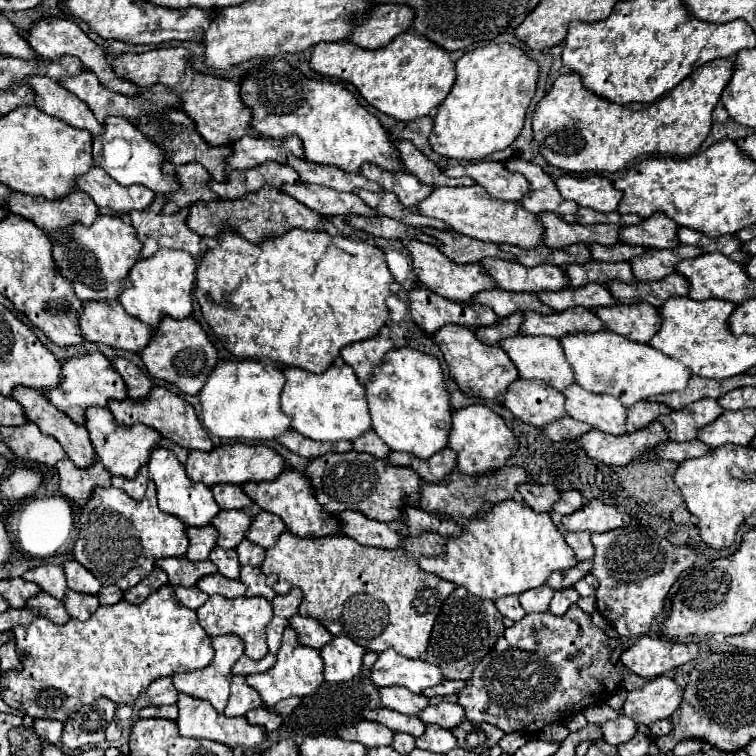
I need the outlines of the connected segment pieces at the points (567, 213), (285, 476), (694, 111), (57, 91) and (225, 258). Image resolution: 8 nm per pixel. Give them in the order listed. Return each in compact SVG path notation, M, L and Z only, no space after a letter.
M508 159L504 165L508 167L508 171L522 173L530 183L530 193L524 195L524 199L520 199L520 205L526 211L530 211L530 213L552 211L552 213L560 215L560 219L564 219L566 223L576 223L578 205L574 201L564 199L558 193L552 177L546 175L540 165L524 161L524 159Z
M284 469L274 481L264 481L264 483L244 483L242 491L260 505L260 509L278 515L286 529L298 537L326 537L326 535L336 535L340 531L338 521L332 519L330 513L322 511L320 503L316 501L310 481L306 479L304 473L294 471L294 469Z
M716 59L700 69L694 71L694 77L686 77L676 89L666 93L660 101L646 105L614 105L612 101L606 101L604 97L596 97L594 91L586 89L582 79L576 73L560 75L554 81L552 91L538 103L534 117L532 117L532 129L534 139L540 145L540 153L548 163L554 167L584 175L584 173L614 173L624 169L628 163L634 163L640 155L690 155L700 149L704 139L708 137L712 129L712 111L716 103L720 101L720 95L734 73L734 61L732 59Z
M32 75L32 79L28 79L28 85L36 93L36 107L40 111L58 117L72 127L86 129L94 135L102 133L102 125L96 121L92 111L58 81L52 81L42 75Z
M222 229L218 233L218 247L208 249L200 261L194 297L206 323L234 357L266 357L288 367L322 373L340 355L344 345L378 335L390 315L386 307L386 299L392 295L390 283L394 283L394 277L384 261L384 251L366 241L328 235L326 231L290 229L280 237L252 243L232 229Z

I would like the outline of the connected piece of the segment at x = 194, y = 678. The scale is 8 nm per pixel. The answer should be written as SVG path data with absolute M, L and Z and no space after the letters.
M222 635L222 637L210 637L212 647L216 651L212 663L204 669L192 671L192 673L176 673L172 675L172 683L180 693L208 699L218 713L224 711L228 703L228 687L232 679L232 665L240 659L244 653L244 643L238 635Z

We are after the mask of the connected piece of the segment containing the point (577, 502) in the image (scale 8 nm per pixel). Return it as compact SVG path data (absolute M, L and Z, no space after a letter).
M564 491L564 493L560 493L560 499L552 505L554 513L560 513L560 515L570 515L570 513L578 511L580 507L582 507L580 491Z

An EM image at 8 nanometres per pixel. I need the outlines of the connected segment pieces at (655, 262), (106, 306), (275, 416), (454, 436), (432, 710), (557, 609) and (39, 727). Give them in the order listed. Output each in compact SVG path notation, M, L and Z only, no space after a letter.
M678 245L676 249L646 249L644 255L630 259L630 267L638 281L658 281L670 275L678 261L698 255L702 255L702 249L690 245Z
M110 299L110 301L86 301L84 311L78 317L78 327L80 327L82 337L86 341L104 343L104 345L134 351L134 353L140 353L148 345L148 341L152 337L152 329L148 325L140 323L140 319L128 315L124 311L124 307L114 299Z
M220 361L198 393L202 427L220 439L232 441L274 439L286 433L290 429L290 417L280 409L284 381L286 377L280 369L262 361Z
M478 403L478 405L456 409L452 413L448 449L456 451L456 455L458 455L456 469L460 469L466 475L484 475L486 471L496 471L498 467L506 465L510 455L514 455L518 449L518 439L506 427L506 423L500 415L496 415L486 405Z
M438 703L428 705L418 715L424 723L436 723L444 729L454 729L458 723L464 721L464 709L458 703Z
M566 587L566 589L556 591L554 597L552 597L552 603L550 603L550 611L552 611L554 615L564 615L566 609L578 601L578 597L580 597L580 595L576 593L574 587Z
M48 719L34 721L34 733L38 735L38 739L44 739L46 743L52 743L52 745L56 745L60 741L62 729L64 727L60 721L48 721Z

